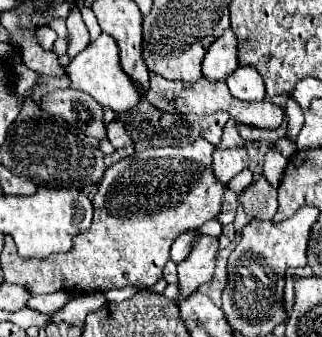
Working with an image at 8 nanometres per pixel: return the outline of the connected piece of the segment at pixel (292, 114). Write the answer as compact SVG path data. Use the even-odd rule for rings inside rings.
M289 95L287 105L285 105L285 113L287 113L287 137L296 141L299 132L303 127L303 111L299 107L299 103Z

